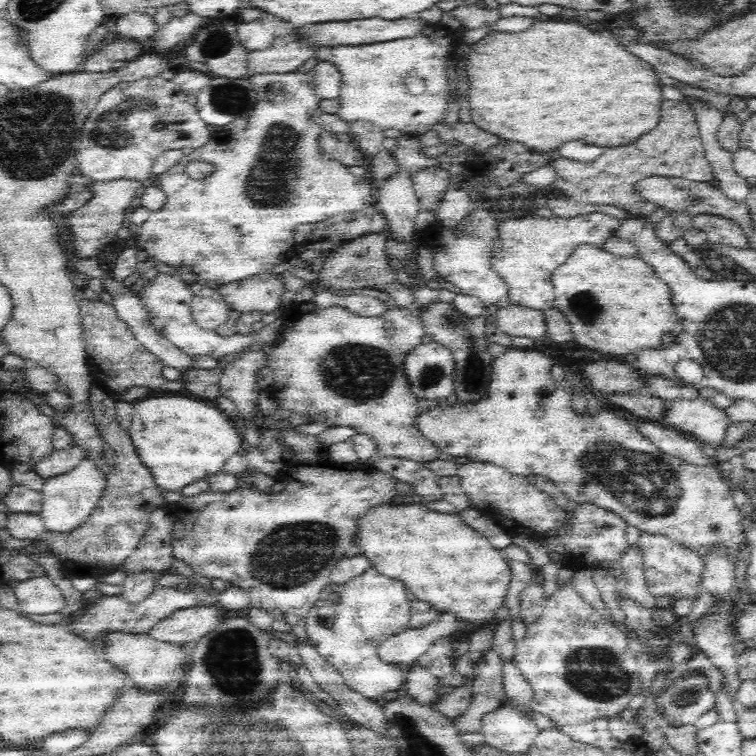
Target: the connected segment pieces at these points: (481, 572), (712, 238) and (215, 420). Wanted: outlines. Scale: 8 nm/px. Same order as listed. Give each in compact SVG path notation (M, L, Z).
M388 503L359 516L357 530L356 540L353 540L354 552L365 556L384 576L401 580L412 599L427 602L438 612L450 612L472 629L492 624L496 612L505 606L511 570L503 551L464 523L459 515L440 513L422 503L400 506Z
M708 213L692 217L692 230L700 230L707 235L708 244L724 244L738 249L750 249L751 245L743 229L733 221Z
M161 395L136 400L132 405L127 433L140 460L163 491L180 491L196 480L215 475L223 468L226 459L241 452L241 435L233 418L201 399Z

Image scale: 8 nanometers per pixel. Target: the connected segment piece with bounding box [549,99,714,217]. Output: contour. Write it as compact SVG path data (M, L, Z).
M664 99L662 118L658 126L634 144L626 144L620 148L606 148L606 152L600 158L589 163L570 160L562 156L550 161L549 164L558 174L551 184L552 188L568 201L610 204L630 212L632 216L640 217L646 217L657 209L655 204L646 202L635 194L635 188L640 180L649 176L667 176L708 183L714 179L712 167L706 160L693 108L685 100Z

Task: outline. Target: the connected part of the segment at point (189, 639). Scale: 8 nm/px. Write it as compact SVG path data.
M218 605L191 606L173 612L148 633L152 638L165 643L191 647L224 619Z

